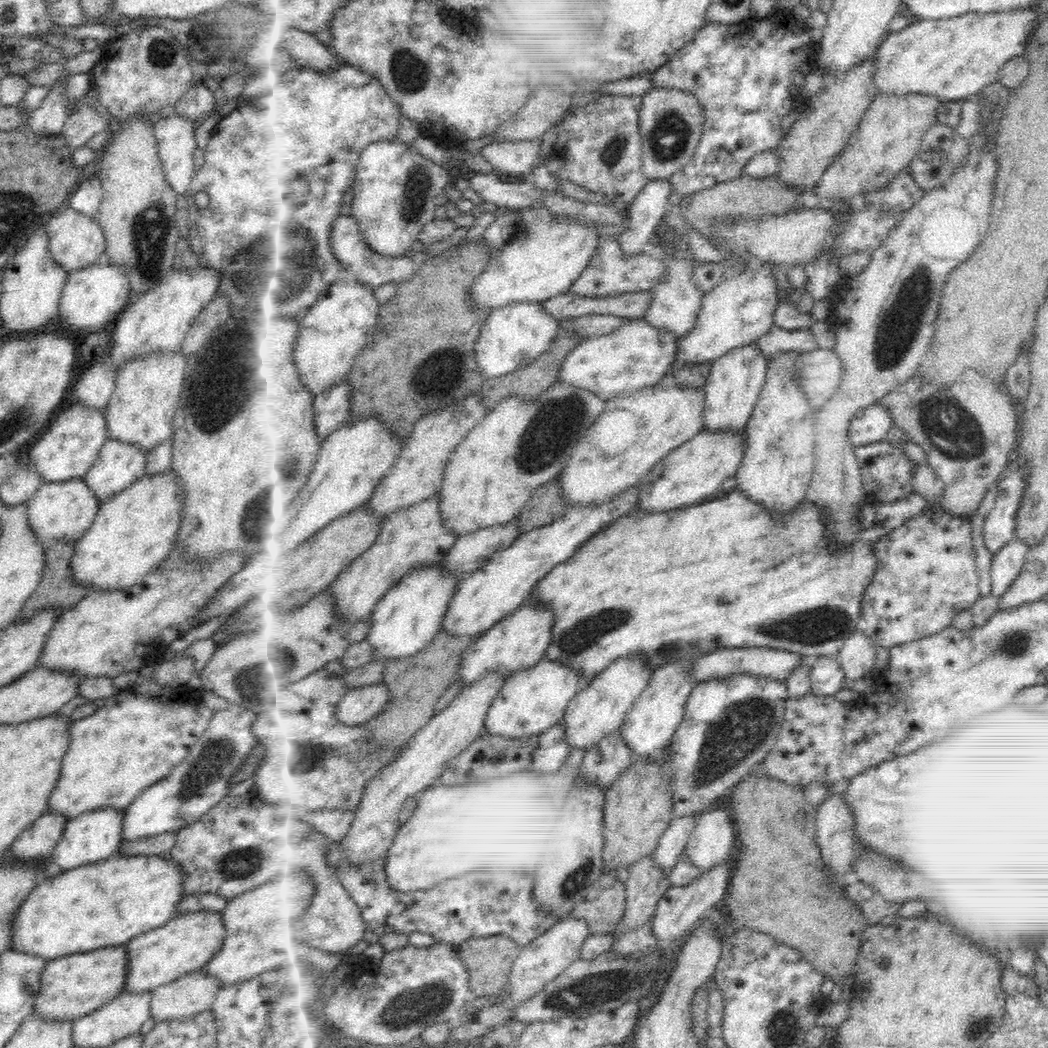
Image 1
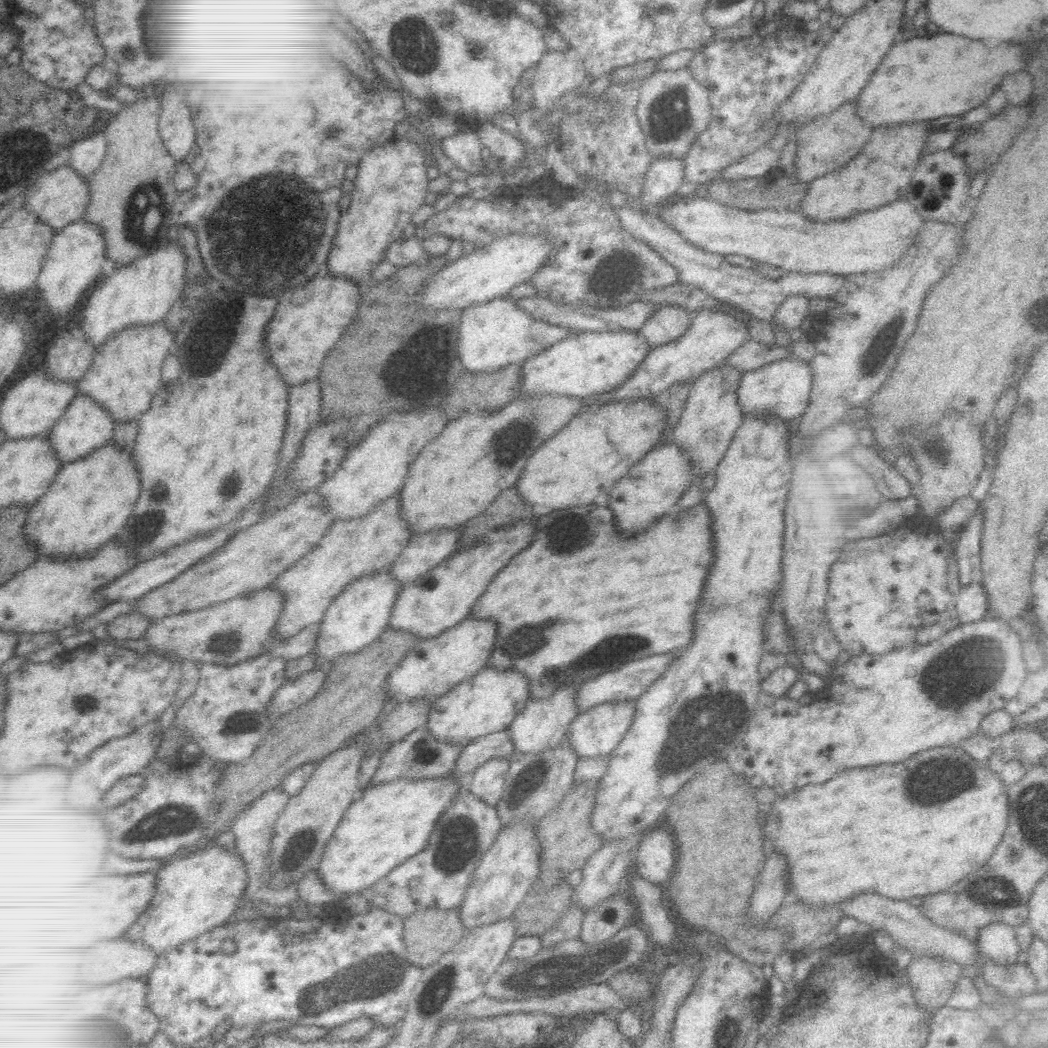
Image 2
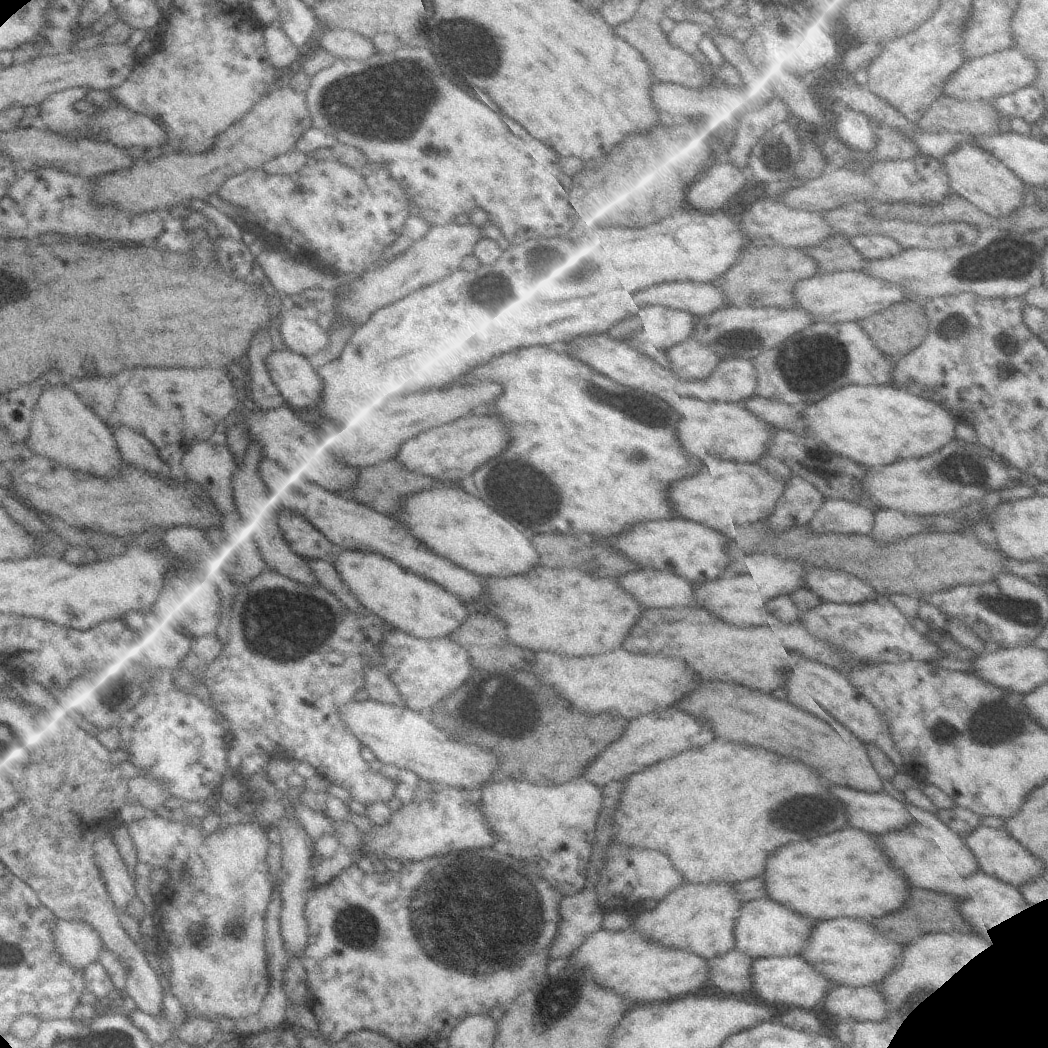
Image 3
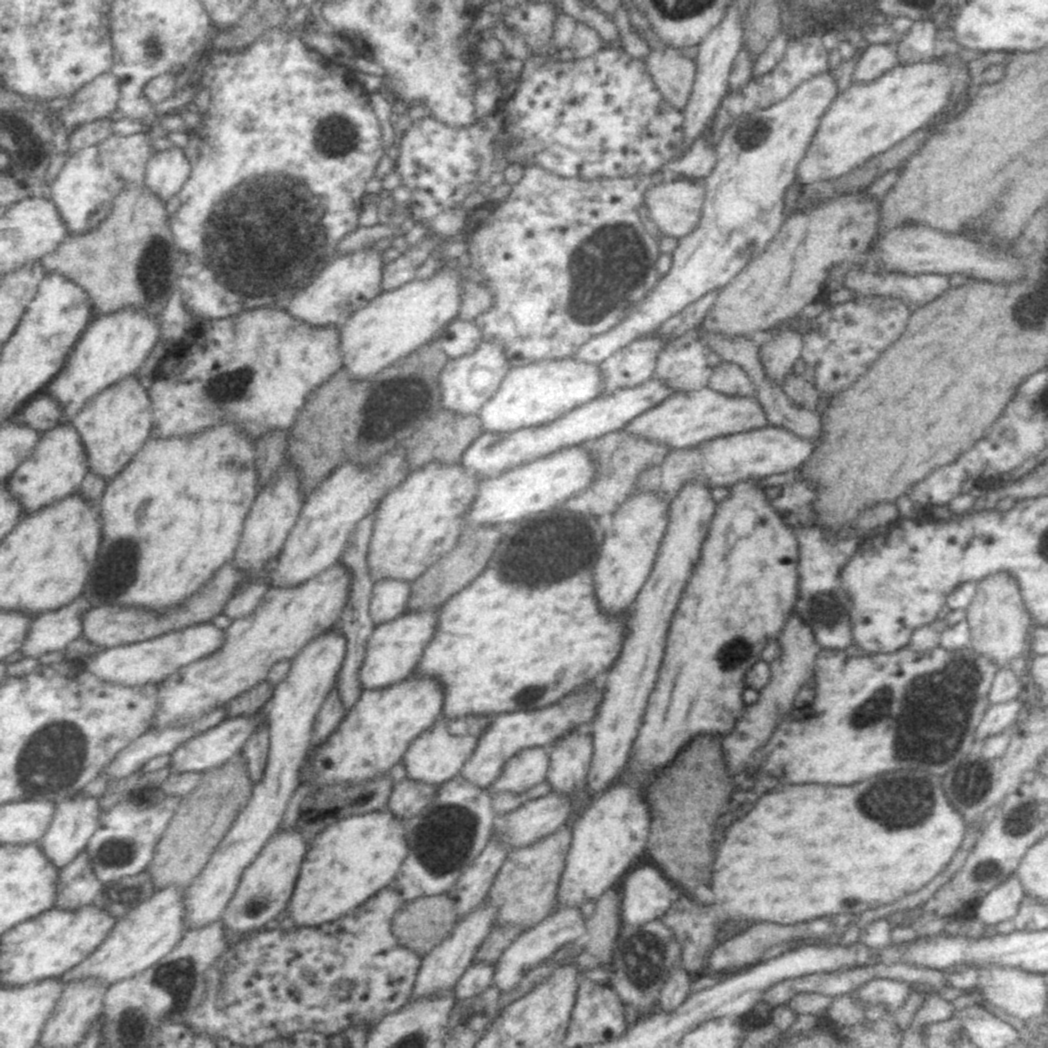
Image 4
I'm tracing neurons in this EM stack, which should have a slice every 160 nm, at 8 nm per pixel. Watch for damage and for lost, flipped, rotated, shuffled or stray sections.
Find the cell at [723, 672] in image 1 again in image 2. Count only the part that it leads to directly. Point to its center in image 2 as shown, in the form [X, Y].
[630, 681]

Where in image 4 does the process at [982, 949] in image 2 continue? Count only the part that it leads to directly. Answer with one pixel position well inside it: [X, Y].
[1002, 905]

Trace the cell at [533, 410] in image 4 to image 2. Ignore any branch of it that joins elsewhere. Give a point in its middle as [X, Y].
[585, 364]

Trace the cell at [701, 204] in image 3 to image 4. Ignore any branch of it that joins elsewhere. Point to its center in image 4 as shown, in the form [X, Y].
[646, 896]

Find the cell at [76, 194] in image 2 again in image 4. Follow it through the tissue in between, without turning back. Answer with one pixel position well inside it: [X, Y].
[33, 228]

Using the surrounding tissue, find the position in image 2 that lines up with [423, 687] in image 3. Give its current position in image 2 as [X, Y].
[474, 338]

